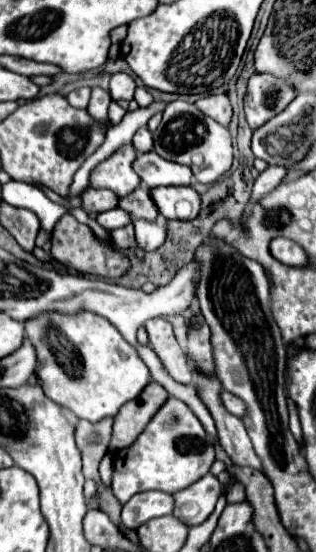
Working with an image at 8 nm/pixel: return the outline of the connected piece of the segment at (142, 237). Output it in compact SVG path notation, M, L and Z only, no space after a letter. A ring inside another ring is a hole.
M135 220L135 248L143 252L157 250L165 242L165 222L161 220L161 226L157 222L145 222Z

